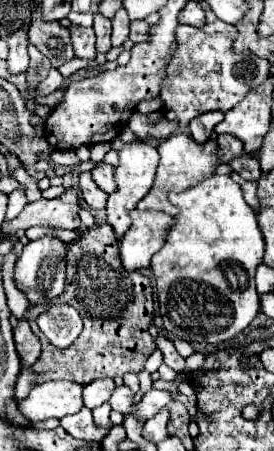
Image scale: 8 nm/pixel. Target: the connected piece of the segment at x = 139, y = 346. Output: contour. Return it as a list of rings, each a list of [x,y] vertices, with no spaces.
[[[109,224],[103,226],[95,226],[91,230],[85,230],[81,234],[81,240],[69,244],[69,252],[67,252],[67,280],[65,280],[65,290],[61,296],[57,296],[59,302],[55,304],[69,304],[73,308],[77,308],[81,312],[83,318],[83,332],[81,336],[65,350],[59,350],[55,346],[49,344],[49,340],[41,334],[41,330],[35,324],[35,314],[39,312],[31,312],[33,308],[27,310],[27,322],[31,324],[33,332],[39,336],[39,340],[43,342],[43,354],[41,358],[31,366],[35,378],[35,384],[41,382],[49,382],[49,380],[71,380],[71,382],[79,382],[81,386],[99,380],[99,378],[115,378],[115,376],[123,376],[127,372],[141,372],[145,366],[145,360],[153,354],[155,350],[155,342],[149,334],[149,324],[153,318],[153,294],[151,294],[151,282],[147,276],[143,274],[129,274],[121,260],[119,260],[119,244],[113,236],[113,230],[109,228]]]

